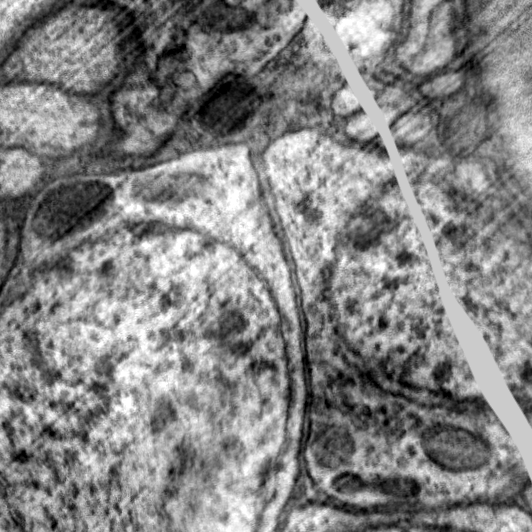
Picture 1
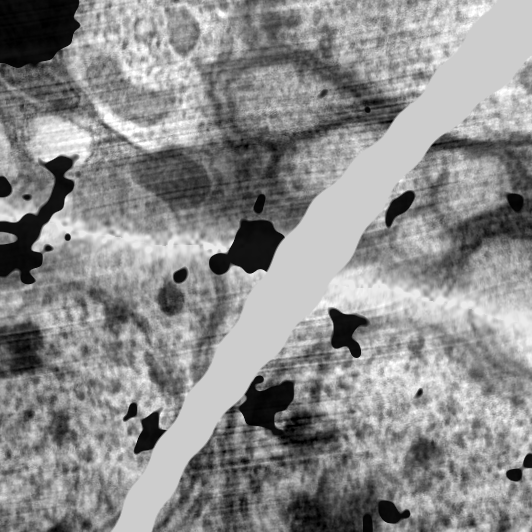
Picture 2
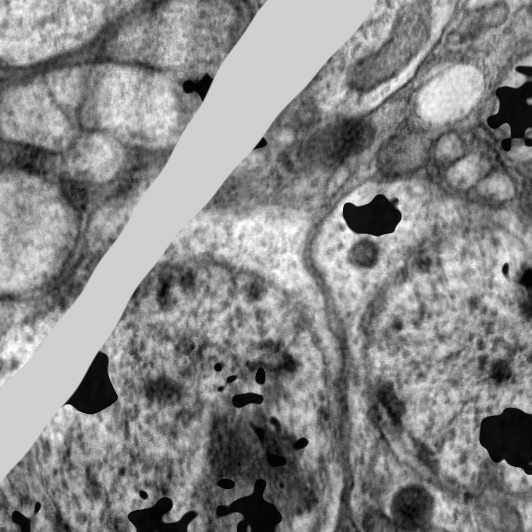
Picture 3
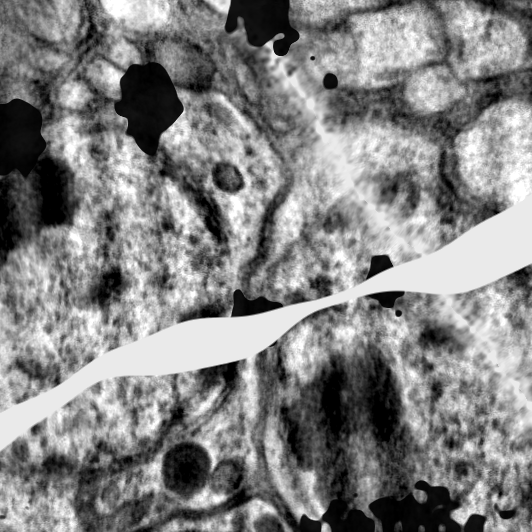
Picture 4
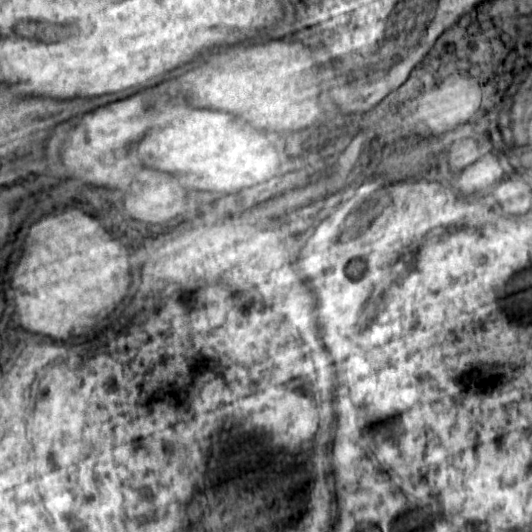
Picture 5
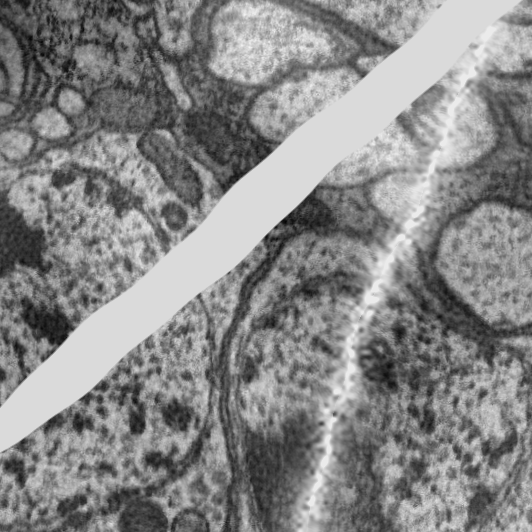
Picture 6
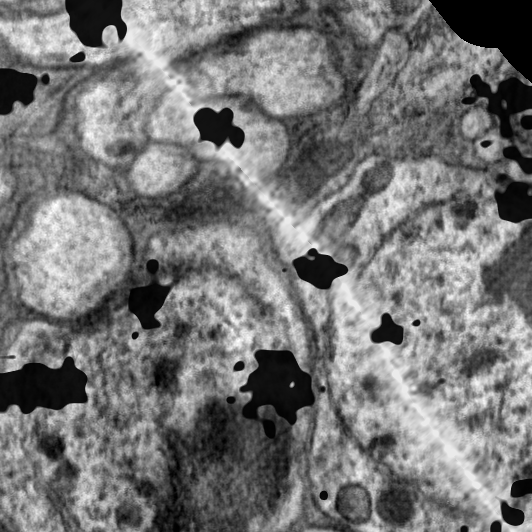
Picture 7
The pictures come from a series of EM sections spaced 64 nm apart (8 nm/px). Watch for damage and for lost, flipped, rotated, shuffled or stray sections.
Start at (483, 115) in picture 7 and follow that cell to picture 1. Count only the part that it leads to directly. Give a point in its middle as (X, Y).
(346, 102)

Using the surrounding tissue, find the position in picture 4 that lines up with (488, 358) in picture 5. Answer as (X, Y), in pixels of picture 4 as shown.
(95, 264)

